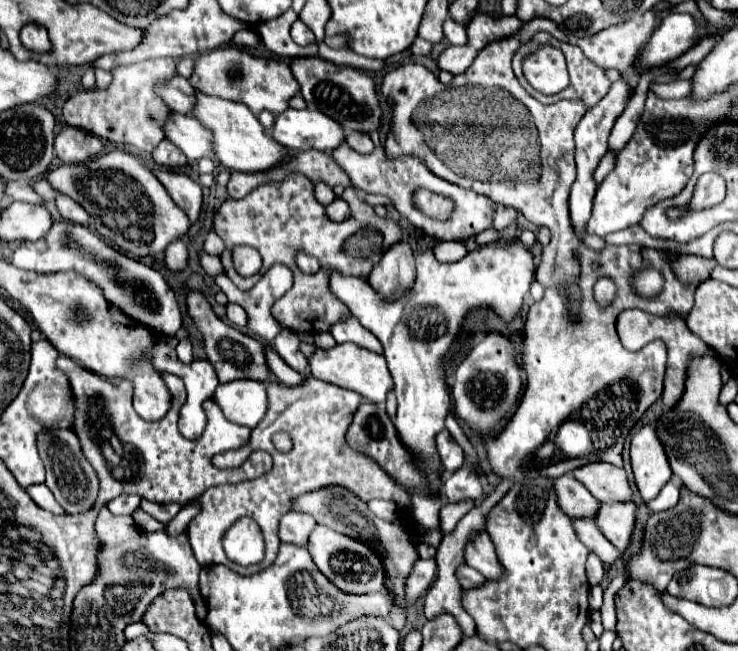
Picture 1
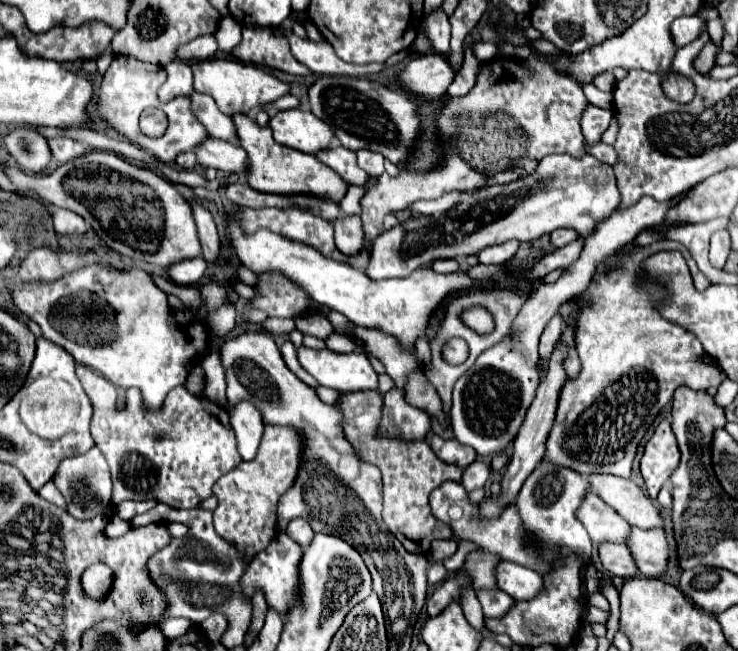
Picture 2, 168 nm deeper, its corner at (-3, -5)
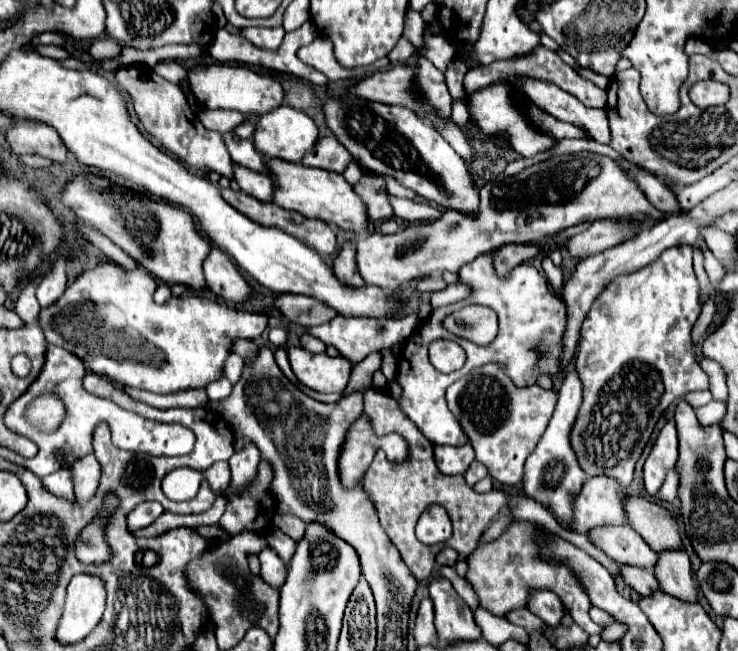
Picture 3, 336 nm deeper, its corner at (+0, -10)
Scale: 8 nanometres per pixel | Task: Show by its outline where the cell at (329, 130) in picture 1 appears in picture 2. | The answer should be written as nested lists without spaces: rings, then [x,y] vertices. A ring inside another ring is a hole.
[[[301,109],[279,111],[271,117],[269,127],[279,145],[313,155],[321,149],[327,149],[335,137],[325,121],[317,119],[311,111]]]

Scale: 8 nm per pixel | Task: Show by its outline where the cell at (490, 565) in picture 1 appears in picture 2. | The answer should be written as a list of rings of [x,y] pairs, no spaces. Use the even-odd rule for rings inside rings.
[[[499,561],[497,587],[509,593],[515,601],[527,601],[541,591],[543,583],[541,583],[541,575],[533,573],[533,569],[525,569],[523,565],[509,561]]]

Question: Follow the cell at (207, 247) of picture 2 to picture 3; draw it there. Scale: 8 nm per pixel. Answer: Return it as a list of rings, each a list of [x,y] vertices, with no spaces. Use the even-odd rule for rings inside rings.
[[[212,248],[212,252],[208,254],[204,262],[204,276],[208,288],[226,302],[242,304],[254,296],[252,286],[244,280],[234,262],[218,248]]]

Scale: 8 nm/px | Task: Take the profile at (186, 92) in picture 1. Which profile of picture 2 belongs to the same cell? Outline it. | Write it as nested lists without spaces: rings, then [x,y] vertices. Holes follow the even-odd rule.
[[[193,91],[193,93],[189,93],[189,99],[193,105],[193,115],[197,117],[197,121],[201,121],[201,125],[205,125],[205,129],[211,137],[219,137],[219,139],[237,143],[237,133],[235,133],[231,117],[223,115],[217,109],[213,97]]]

